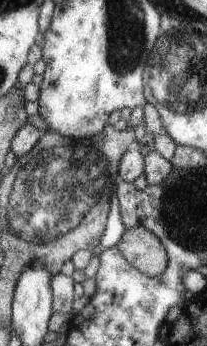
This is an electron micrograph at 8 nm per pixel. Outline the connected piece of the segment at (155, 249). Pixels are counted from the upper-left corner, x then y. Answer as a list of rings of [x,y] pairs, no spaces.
[[[143,226],[126,229],[117,248],[146,275],[157,276],[167,268],[168,256],[160,237]]]

